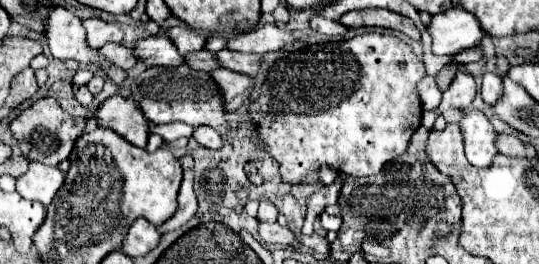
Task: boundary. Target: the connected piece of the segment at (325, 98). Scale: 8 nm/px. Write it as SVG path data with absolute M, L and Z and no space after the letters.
M362 33L358 37L352 37L348 41L334 41L334 43L320 43L320 45L308 45L300 51L294 51L282 59L276 61L276 65L272 67L268 81L264 81L262 85L262 93L260 97L250 105L248 109L248 117L250 123L254 127L260 129L260 137L264 141L264 147L270 151L270 155L280 163L280 175L282 181L286 183L306 183L306 185L316 185L320 183L318 179L318 171L328 167L334 169L336 173L344 173L344 175L352 175L352 177L368 177L378 173L384 163L396 159L398 155L402 155L408 147L408 141L412 137L412 133L420 127L422 121L422 101L420 101L420 93L418 93L418 81L426 75L426 67L424 63L414 55L412 47L406 45L404 41L400 41L398 37L388 37L388 35L378 35L378 33Z

